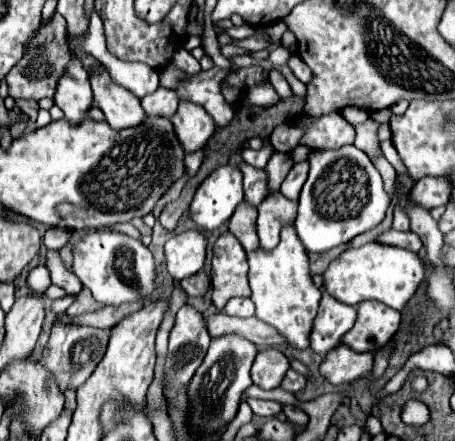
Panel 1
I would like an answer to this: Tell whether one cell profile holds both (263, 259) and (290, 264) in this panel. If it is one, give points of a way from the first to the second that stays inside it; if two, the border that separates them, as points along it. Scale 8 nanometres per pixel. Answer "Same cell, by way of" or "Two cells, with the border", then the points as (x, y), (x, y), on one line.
Same cell, by way of (280, 272)

